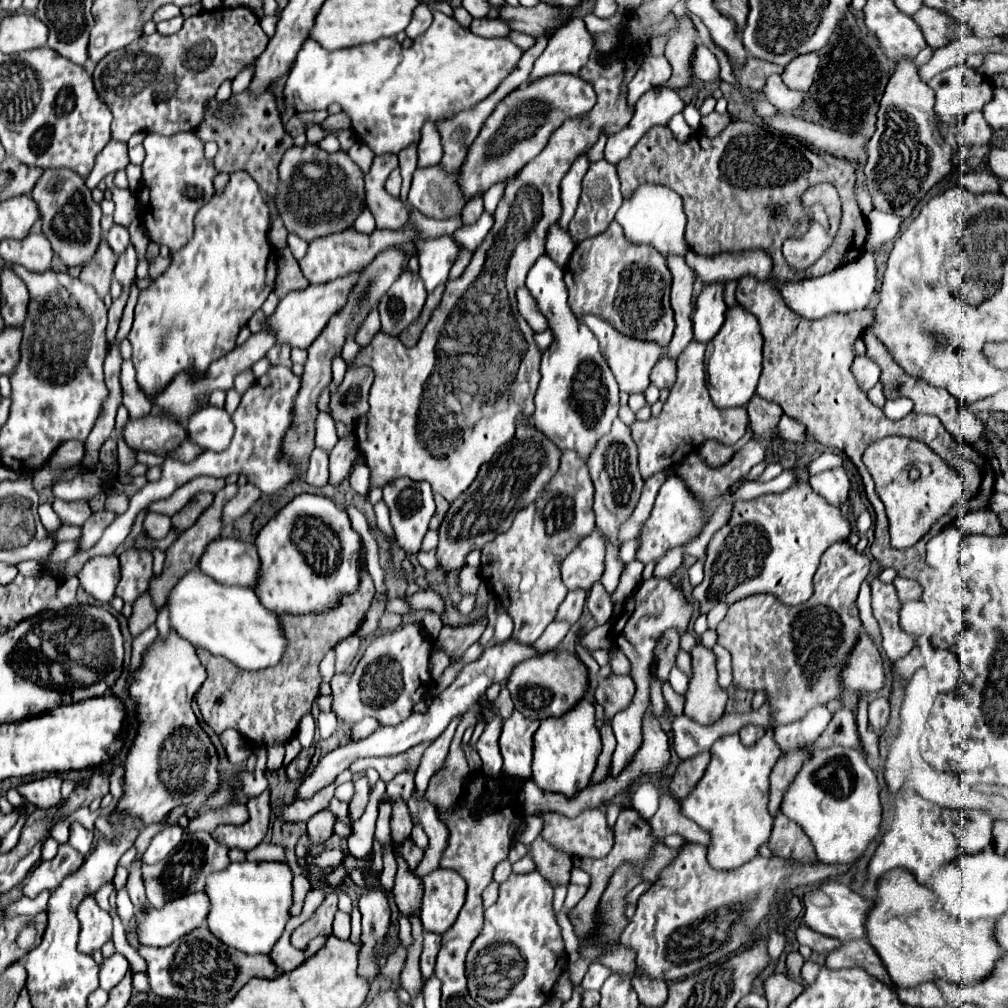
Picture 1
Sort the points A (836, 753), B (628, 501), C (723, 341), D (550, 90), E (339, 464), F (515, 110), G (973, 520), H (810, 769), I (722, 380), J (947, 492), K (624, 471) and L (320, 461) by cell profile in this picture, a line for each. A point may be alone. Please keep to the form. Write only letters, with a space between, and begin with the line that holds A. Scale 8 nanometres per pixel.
A H
B K
C I
D F
E
G
J
L

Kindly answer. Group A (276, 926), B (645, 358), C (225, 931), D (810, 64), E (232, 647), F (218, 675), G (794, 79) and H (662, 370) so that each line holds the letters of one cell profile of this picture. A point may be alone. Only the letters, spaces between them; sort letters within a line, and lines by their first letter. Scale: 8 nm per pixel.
A C
B
D G
E
F
H

